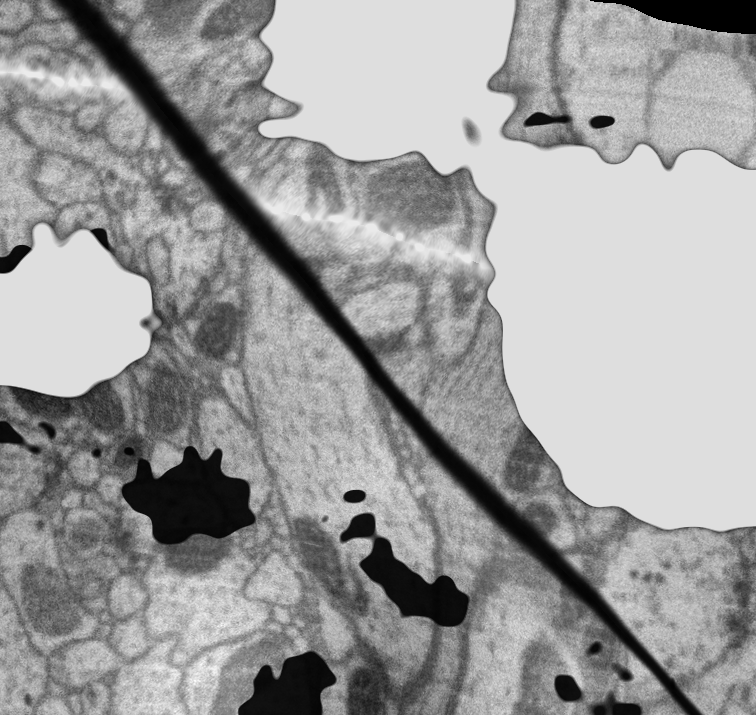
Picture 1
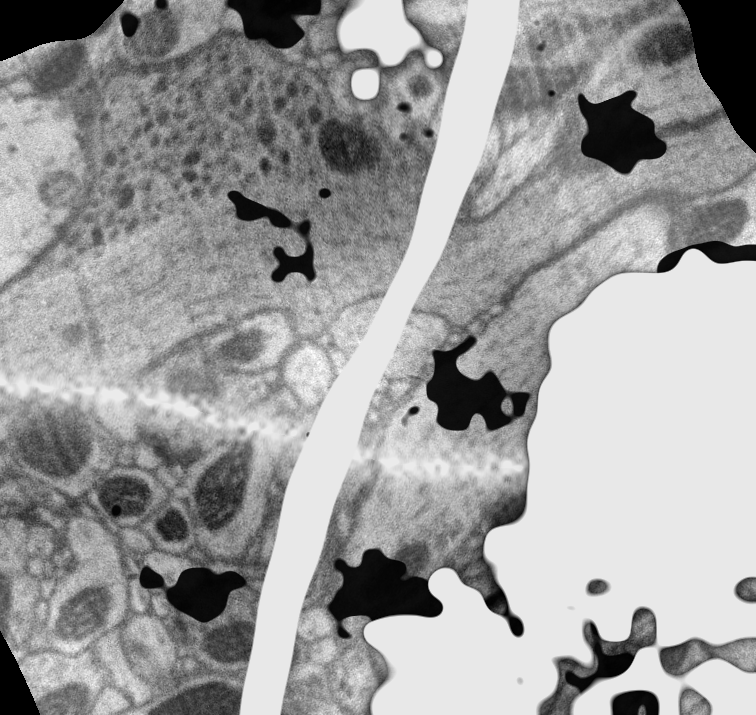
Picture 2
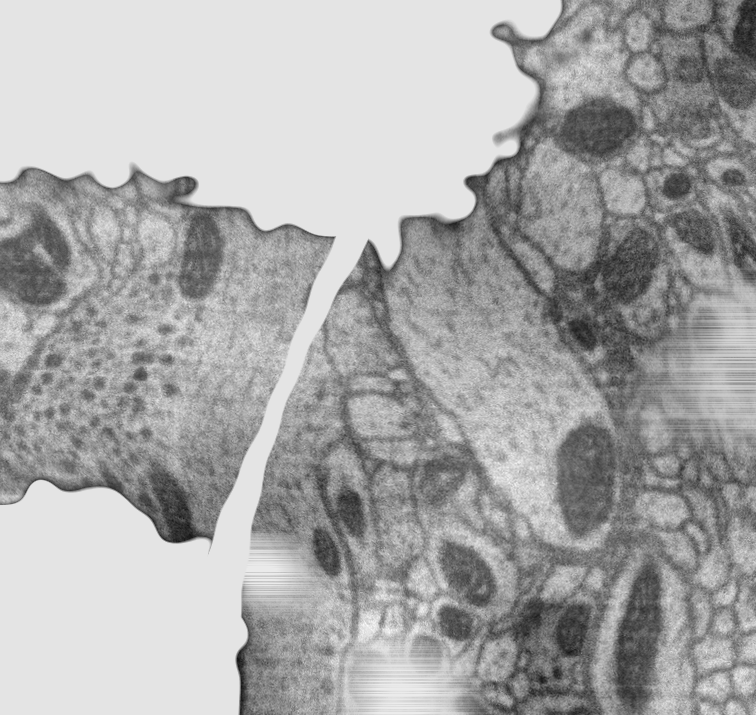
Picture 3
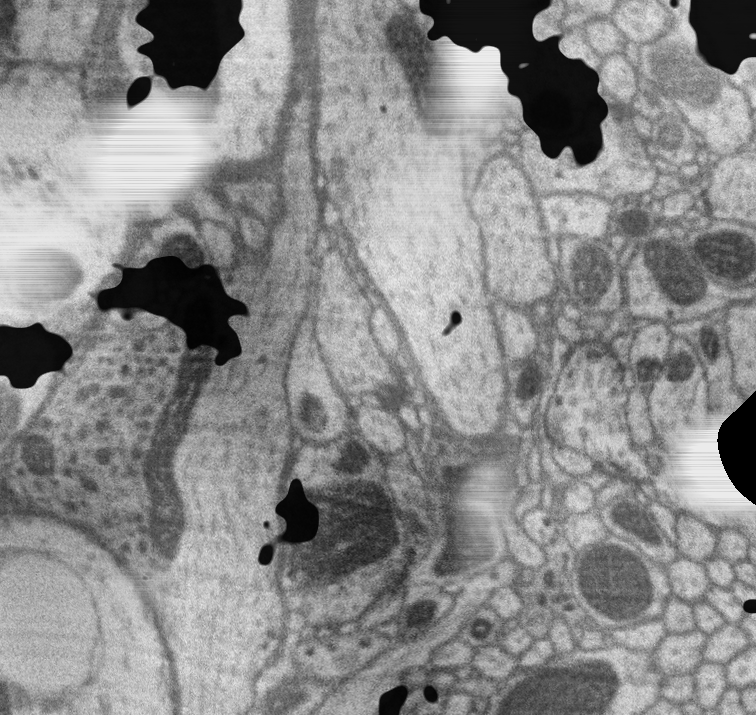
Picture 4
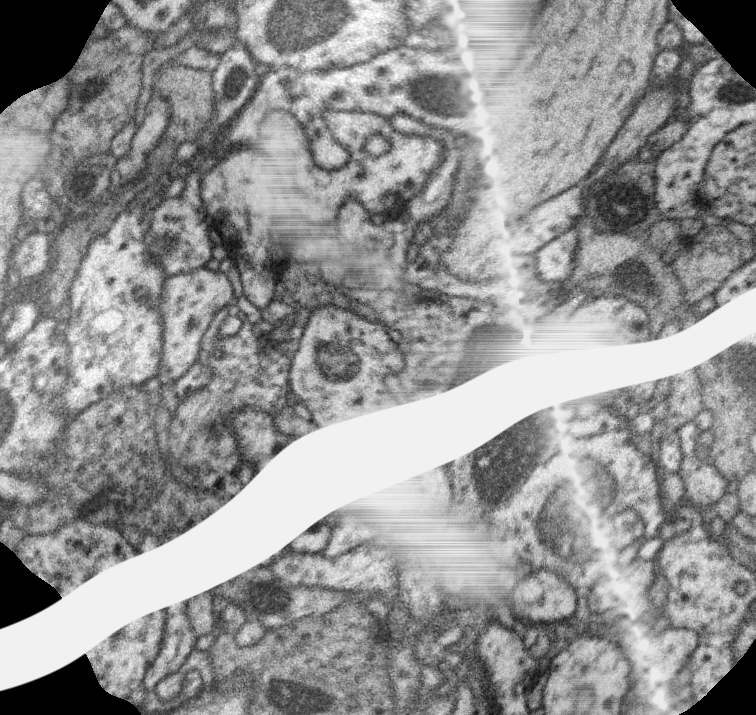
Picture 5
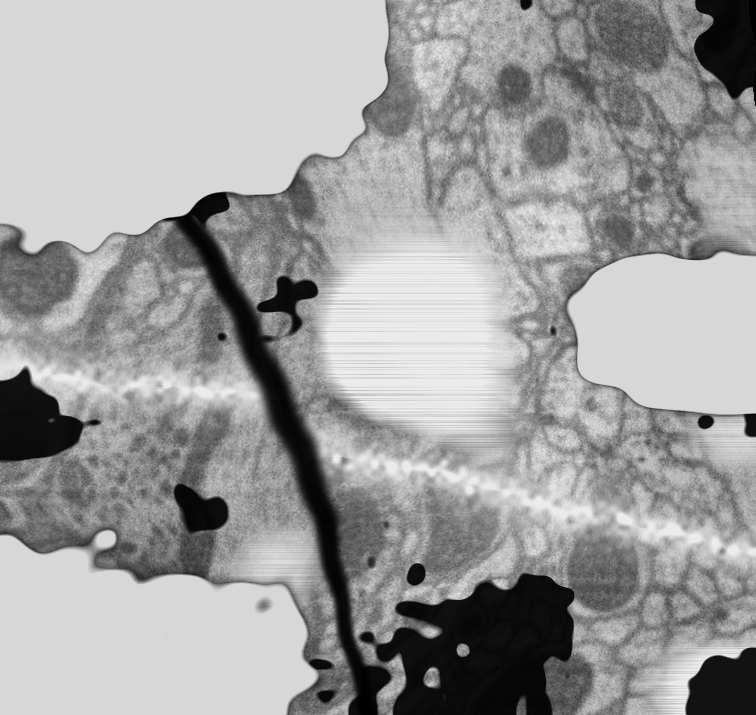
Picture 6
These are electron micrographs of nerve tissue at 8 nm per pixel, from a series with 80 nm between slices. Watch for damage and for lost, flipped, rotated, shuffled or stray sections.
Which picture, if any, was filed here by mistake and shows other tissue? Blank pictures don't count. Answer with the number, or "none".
5

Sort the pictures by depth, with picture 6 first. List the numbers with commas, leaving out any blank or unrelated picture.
6, 4, 1, 2, 3

